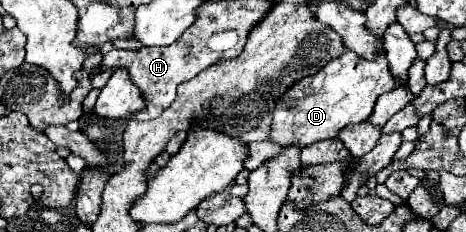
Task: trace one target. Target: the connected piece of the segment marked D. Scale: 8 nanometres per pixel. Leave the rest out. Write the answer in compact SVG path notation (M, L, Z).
M344 51L338 59L332 59L326 67L322 67L316 75L304 77L284 91L272 111L274 119L270 125L268 141L280 147L298 145L300 149L304 149L314 141L334 139L338 131L346 125L366 121L376 99L392 89L396 89L396 79L392 79L392 73L388 71L386 57L368 63L352 51Z

